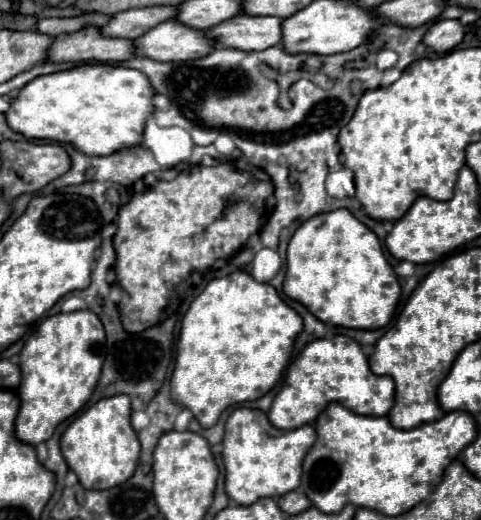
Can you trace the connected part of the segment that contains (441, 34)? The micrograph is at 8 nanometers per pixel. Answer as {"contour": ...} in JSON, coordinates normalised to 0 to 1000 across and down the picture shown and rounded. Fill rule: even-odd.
{"contour":[[[909,38],[879,69],[879,85],[913,104],[938,100],[963,77],[963,50],[954,38]]]}

